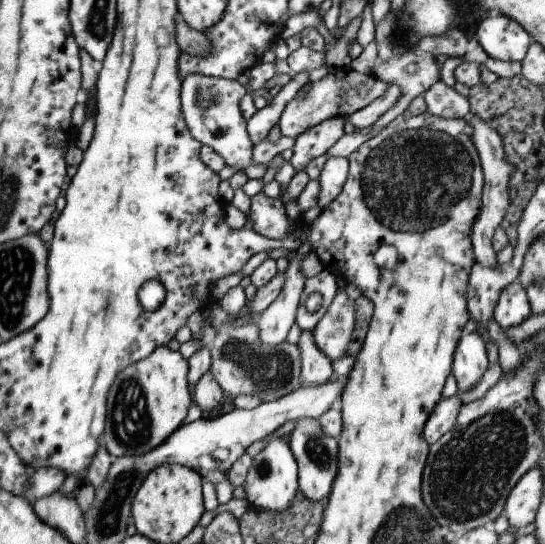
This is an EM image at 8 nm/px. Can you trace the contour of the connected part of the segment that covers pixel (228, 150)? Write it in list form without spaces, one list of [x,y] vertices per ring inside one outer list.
[[[189,74],[183,80],[181,104],[185,122],[191,134],[202,144],[211,146],[227,166],[244,171],[253,163],[253,142],[247,132],[247,120],[243,118],[239,102],[247,94],[245,86],[237,79],[222,79],[205,74]]]

